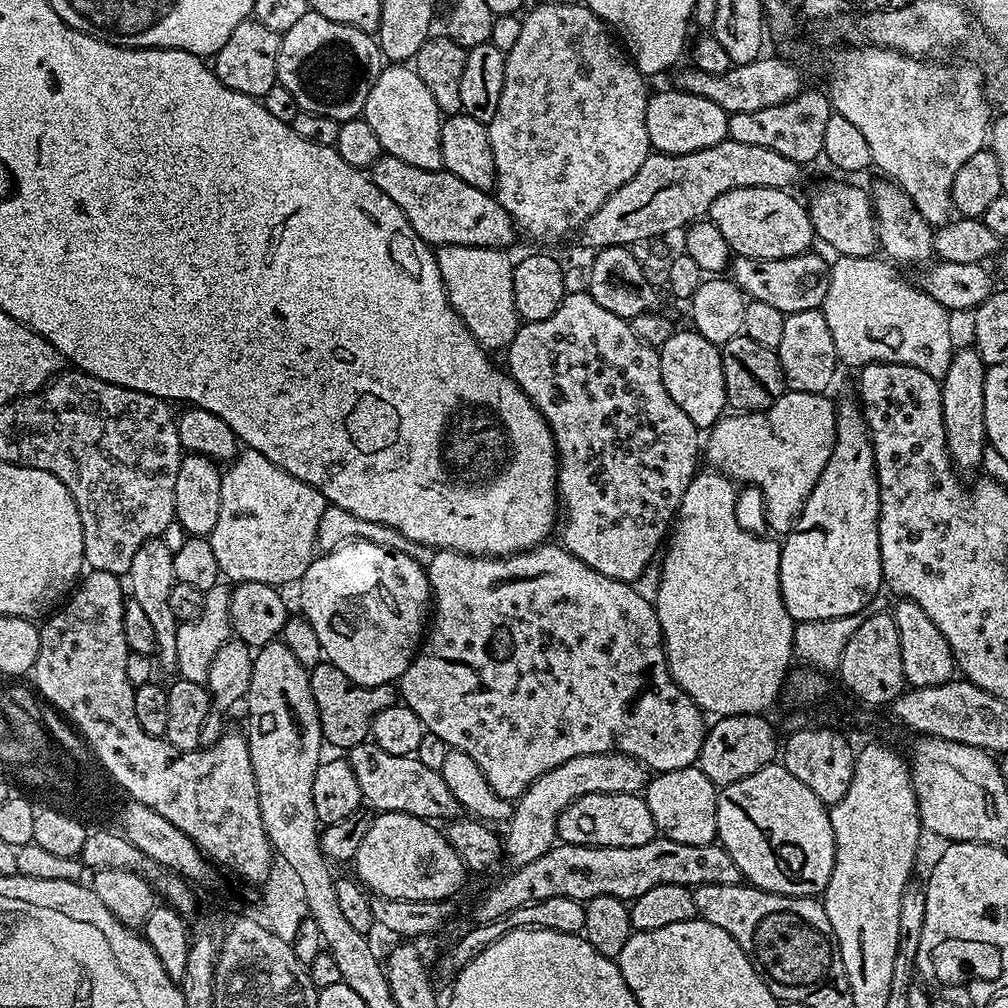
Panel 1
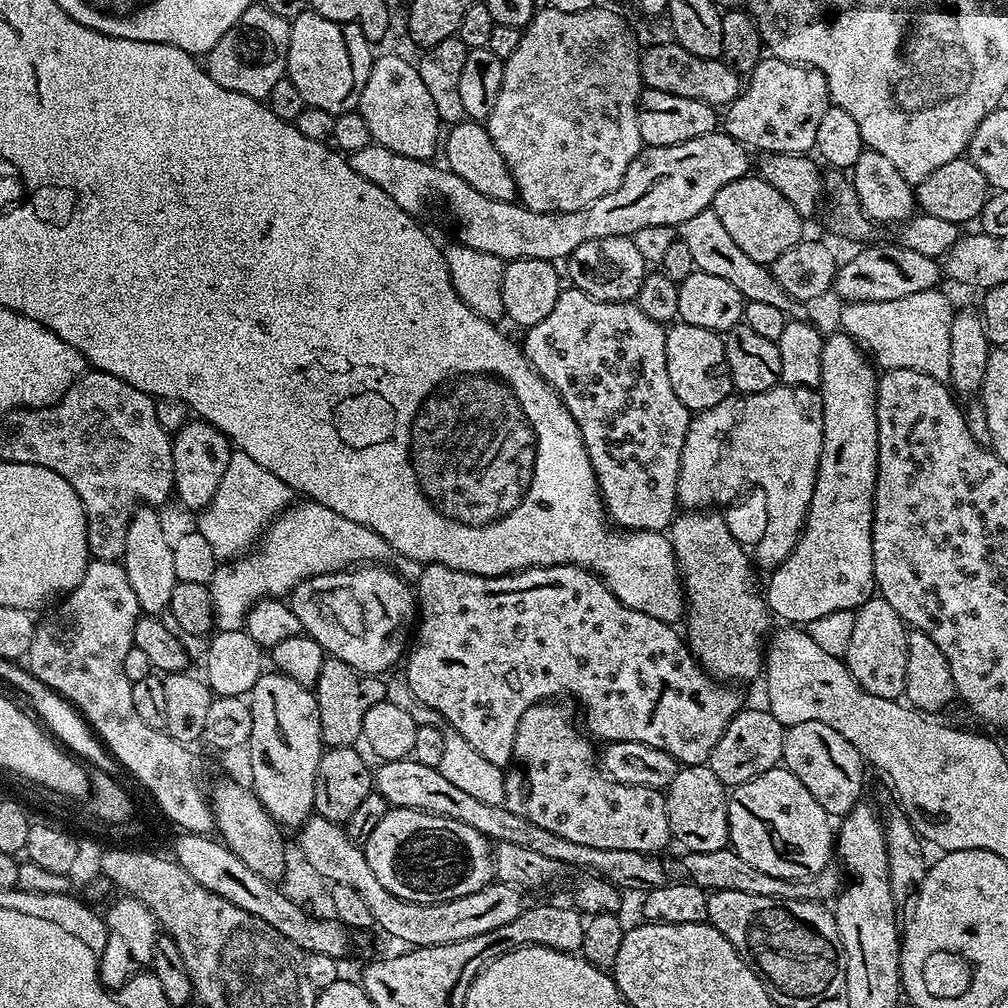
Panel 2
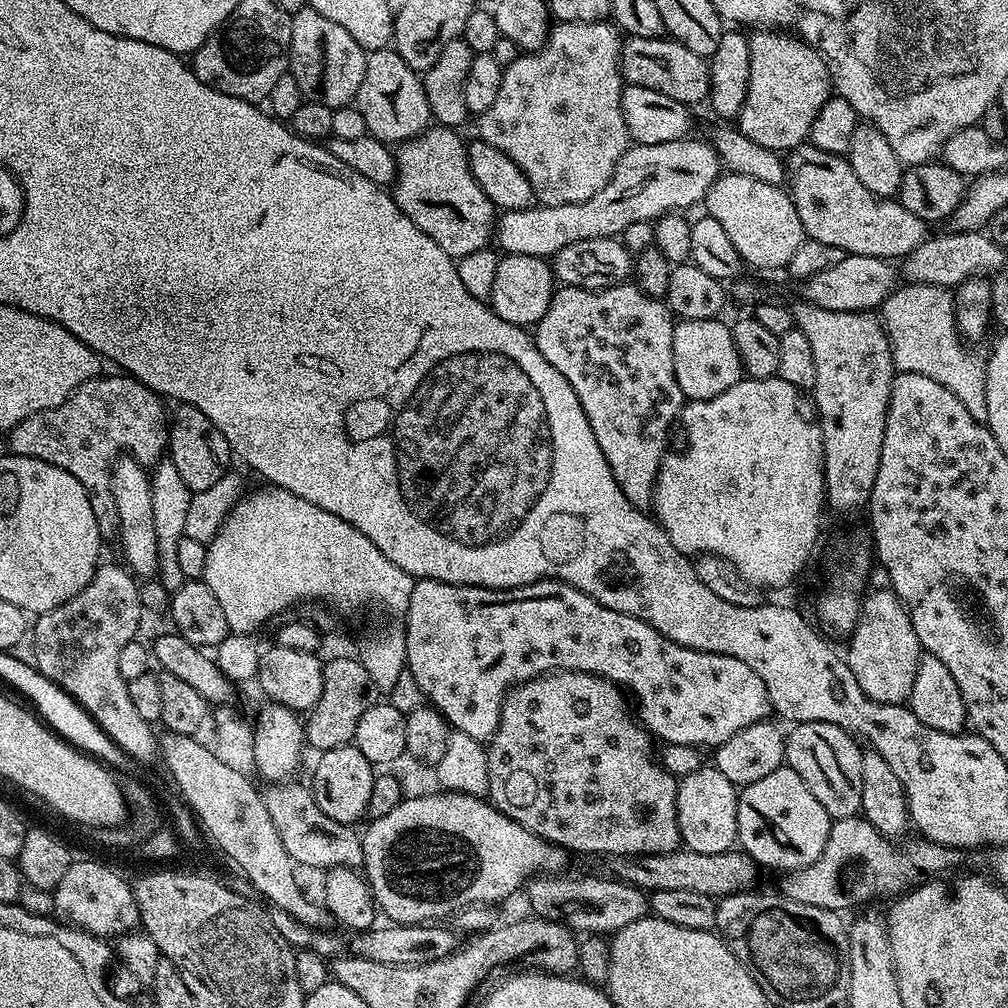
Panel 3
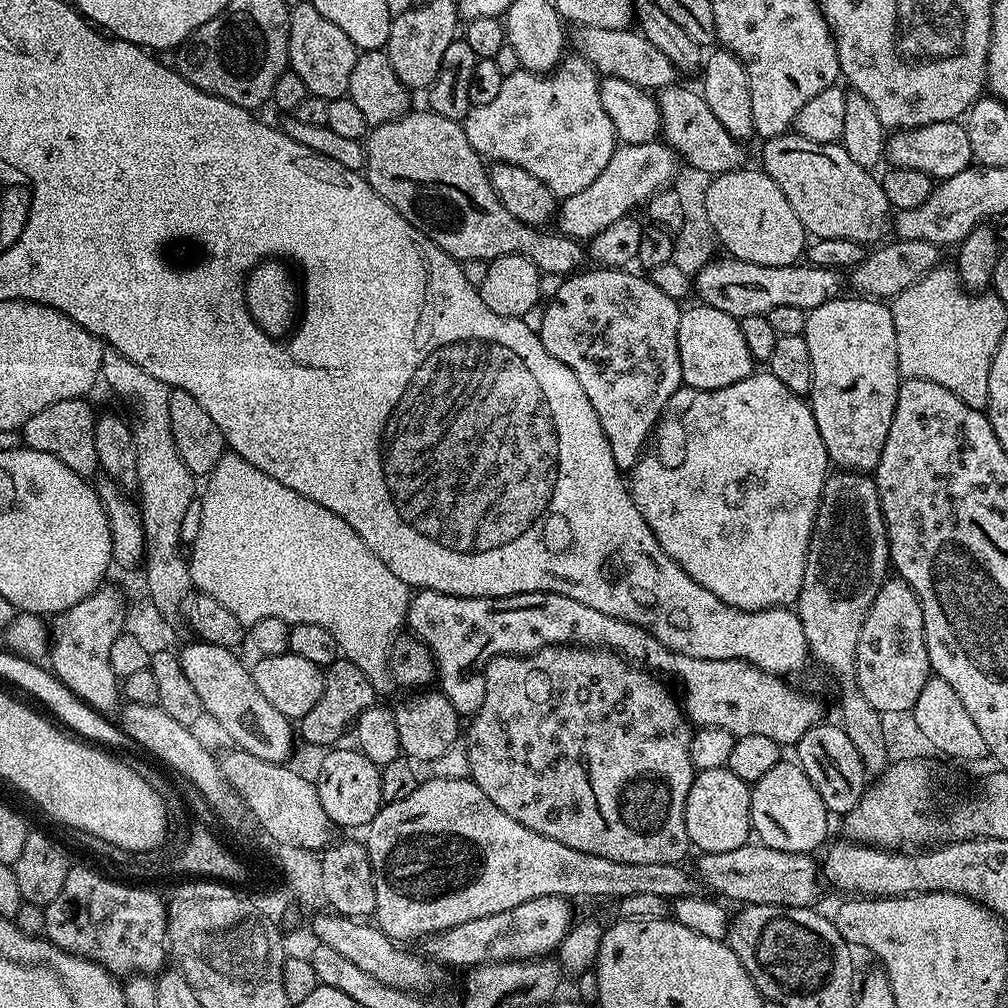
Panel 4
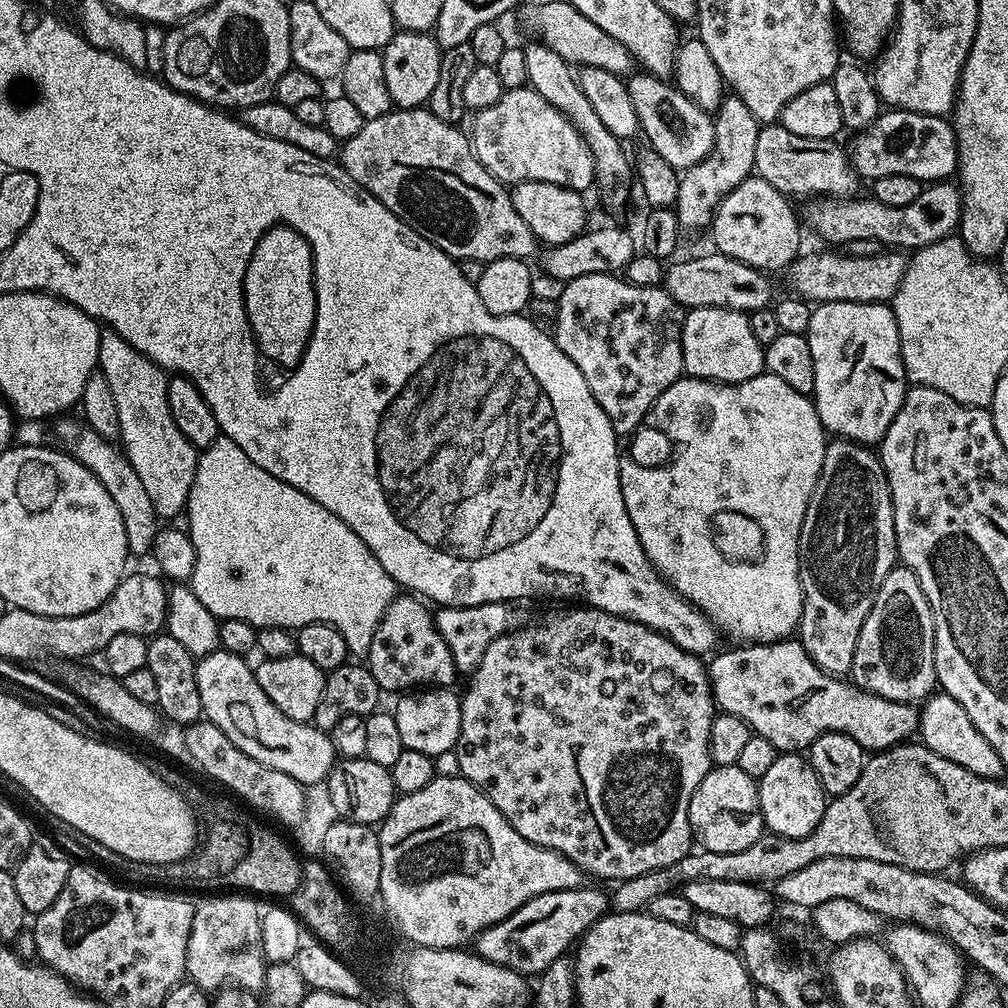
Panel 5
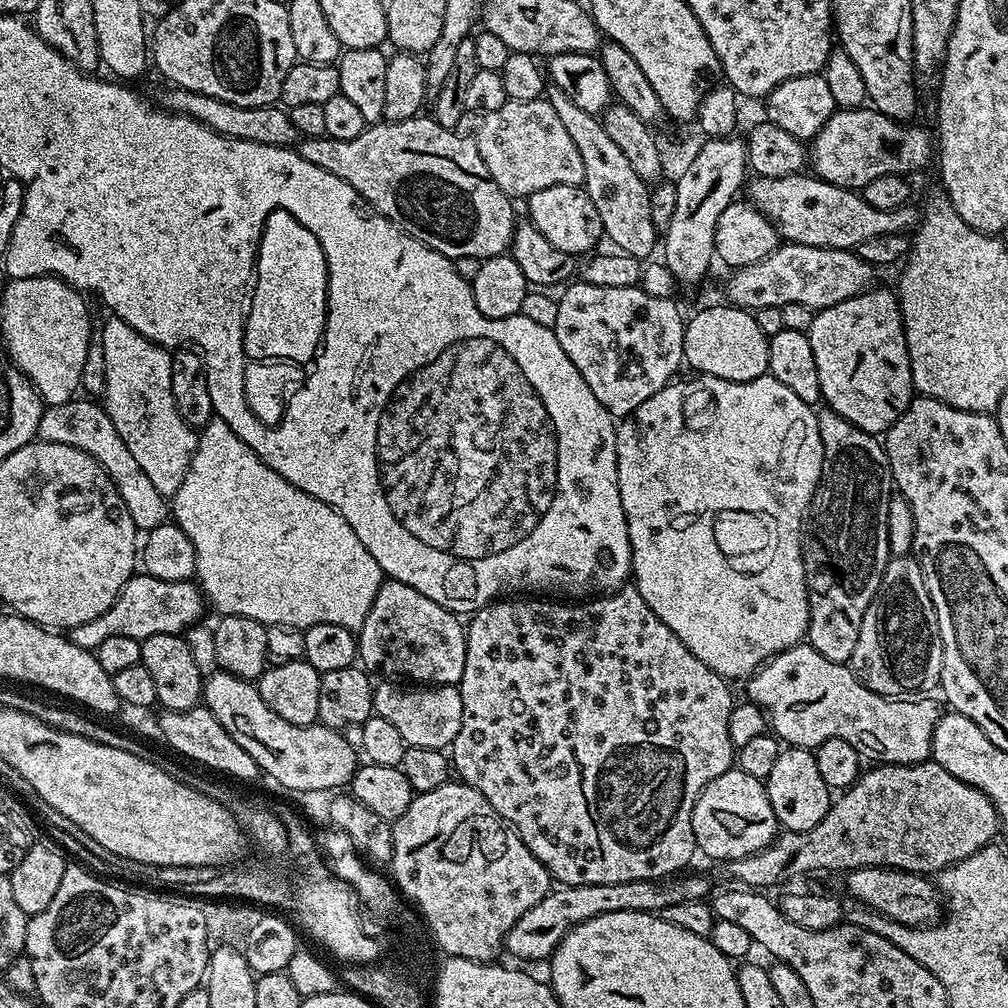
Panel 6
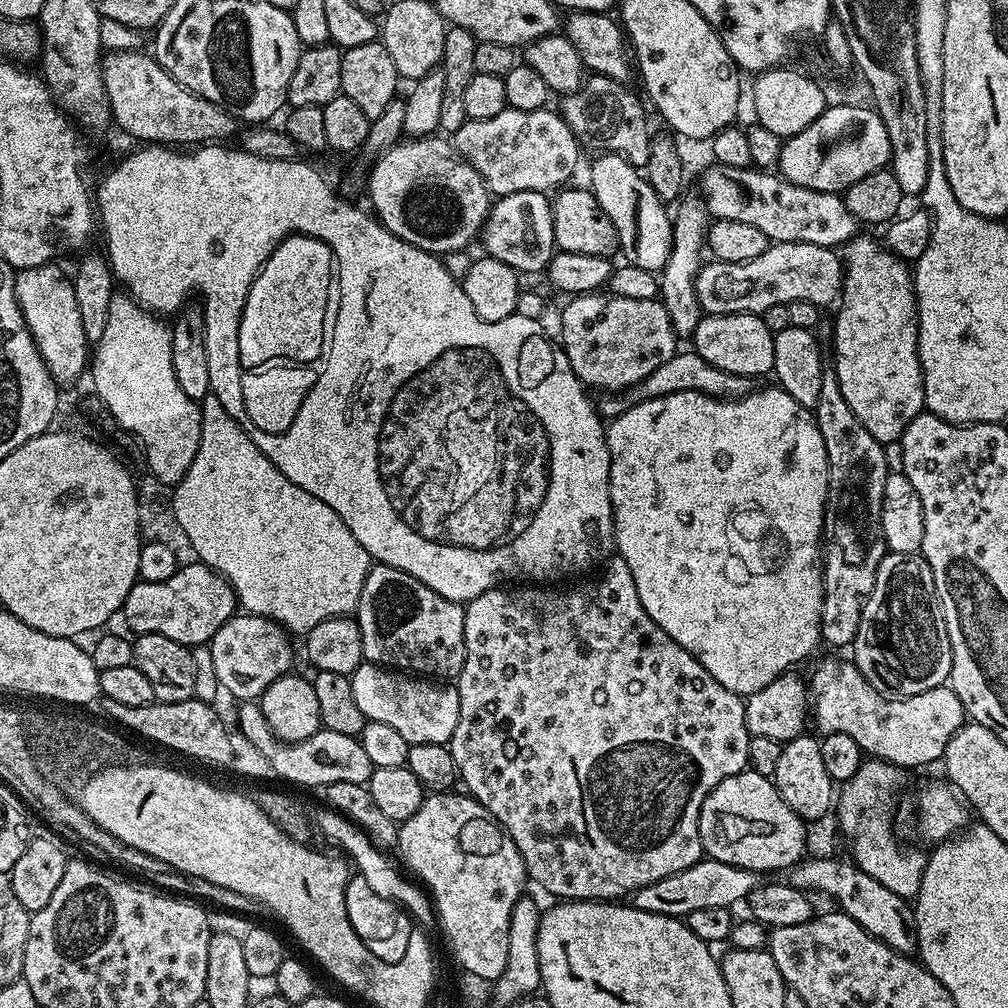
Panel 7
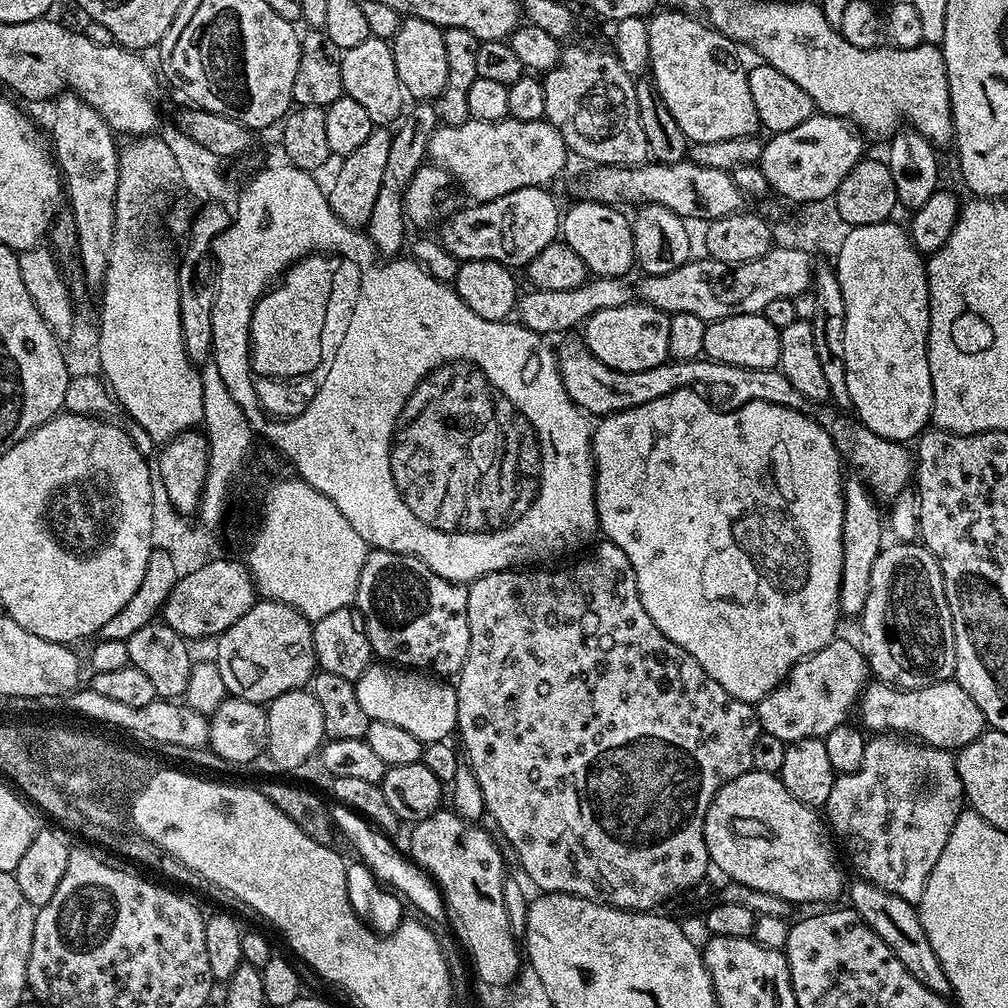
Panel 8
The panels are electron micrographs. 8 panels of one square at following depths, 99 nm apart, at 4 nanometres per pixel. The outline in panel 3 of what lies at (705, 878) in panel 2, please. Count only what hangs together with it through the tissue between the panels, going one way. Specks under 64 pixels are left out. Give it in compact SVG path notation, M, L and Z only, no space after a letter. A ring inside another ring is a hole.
M857 814L841 820L833 820L822 854L818 854L818 858L810 862L810 866L785 871L781 875L784 877L780 880L779 895L785 896L790 902L802 902L802 906L818 906L831 912L843 913L844 908L850 907L851 904L864 904L867 900L874 899L875 896L888 896L891 892L907 893L925 878L936 878L941 874L951 873L956 870L951 870L951 868L958 867L964 860L965 853L959 848L947 848L923 838L915 839L905 839L904 848L895 848L892 845L895 843L878 830L874 830L874 826L870 826L870 822L865 820L863 815Z

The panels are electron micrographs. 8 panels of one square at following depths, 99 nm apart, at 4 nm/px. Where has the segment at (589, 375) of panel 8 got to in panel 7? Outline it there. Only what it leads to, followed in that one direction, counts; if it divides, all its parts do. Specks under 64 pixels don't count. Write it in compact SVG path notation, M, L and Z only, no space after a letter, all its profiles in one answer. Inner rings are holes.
M677 350L667 362L662 362L662 366L658 366L658 370L654 370L654 374L642 378L642 382L638 382L634 387L626 388L619 394L601 395L601 400L598 400L598 411L601 417L621 416L627 408L632 408L650 398L662 398L666 394L704 392L708 396L717 398L739 398L749 396L754 391L753 377L718 370L718 366L710 366L710 362L706 362L706 358L699 356L695 350L687 351Z

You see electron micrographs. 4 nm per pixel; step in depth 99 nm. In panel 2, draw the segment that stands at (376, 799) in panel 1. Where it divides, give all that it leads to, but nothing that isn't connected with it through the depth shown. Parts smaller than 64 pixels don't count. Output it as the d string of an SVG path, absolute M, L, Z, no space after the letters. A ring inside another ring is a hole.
M411 758L386 760L379 767L374 772L374 788L382 794L382 798L386 798L392 808L409 808L435 816L454 818L454 822L466 822L466 826L474 826L474 830L488 837L489 841L497 844L514 842L514 846L534 850L534 854L542 854L542 858L562 862L569 869L585 868L585 873L609 880L621 890L629 888L632 892L643 894L669 883L670 876L664 873L664 864L659 855L638 850L606 850L582 846L582 842L570 842L570 838L562 838L558 834L550 834L550 830L542 830L542 826L534 826L529 820L522 818L522 814L514 814L503 804L481 802L471 794L466 794L459 786L453 786L447 778L442 778L439 768L422 766L422 762Z

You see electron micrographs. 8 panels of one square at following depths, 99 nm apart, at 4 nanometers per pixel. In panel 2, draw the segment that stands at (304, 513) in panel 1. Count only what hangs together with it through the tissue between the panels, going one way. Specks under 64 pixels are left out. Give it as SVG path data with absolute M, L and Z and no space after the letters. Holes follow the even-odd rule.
M233 451L230 462L226 462L222 482L218 482L218 490L214 490L214 498L199 513L198 530L214 549L217 561L235 560L253 547L257 537L291 505L293 498L292 488L286 486L282 478L277 478L275 474L270 474L270 470L258 466L250 454Z

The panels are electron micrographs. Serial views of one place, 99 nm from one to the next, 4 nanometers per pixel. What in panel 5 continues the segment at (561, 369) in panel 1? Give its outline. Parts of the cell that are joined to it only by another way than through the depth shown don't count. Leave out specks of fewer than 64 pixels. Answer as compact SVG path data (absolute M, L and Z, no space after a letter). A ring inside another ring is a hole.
M610 272L582 274L582 278L567 281L561 288L564 289L561 290L560 301L556 304L556 332L554 331L556 345L562 350L562 354L566 354L566 358L570 358L570 362L574 362L574 366L578 366L578 370L582 370L582 378L586 378L586 386L590 386L590 394L594 394L598 406L602 406L602 410L606 410L606 418L610 418L617 437L627 437L635 432L637 426L644 423L646 414L652 409L654 402L662 394L662 390L666 390L674 381L685 375L682 342L680 341L682 309L679 304L674 302L674 298L670 298L670 294L664 291L663 287L643 288Z

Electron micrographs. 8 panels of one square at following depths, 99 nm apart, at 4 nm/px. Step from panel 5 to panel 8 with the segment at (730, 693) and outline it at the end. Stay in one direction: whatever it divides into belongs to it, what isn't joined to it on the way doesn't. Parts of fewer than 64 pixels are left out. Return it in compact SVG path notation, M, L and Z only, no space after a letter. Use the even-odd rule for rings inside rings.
M955 679L943 680L921 688L893 688L890 684L869 683L858 701L858 716L859 712L859 723L869 733L899 734L904 738L915 738L919 743L928 744L932 748L959 750L973 744L986 730L982 710L978 710L974 698L970 698L970 694L966 694L966 690L962 690L962 686L956 683Z

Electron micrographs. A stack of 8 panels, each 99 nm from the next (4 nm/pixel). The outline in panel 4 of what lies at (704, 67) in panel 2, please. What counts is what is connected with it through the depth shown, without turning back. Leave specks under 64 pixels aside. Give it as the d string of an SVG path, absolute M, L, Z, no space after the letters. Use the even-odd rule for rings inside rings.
M577 27L576 32L571 33L570 40L576 43L575 51L583 56L584 61L591 64L601 77L613 76L622 78L622 82L630 82L634 86L645 90L659 90L669 88L677 83L676 65L666 58L660 50L646 38L640 35L639 31L619 28L618 30L602 30L601 28Z

